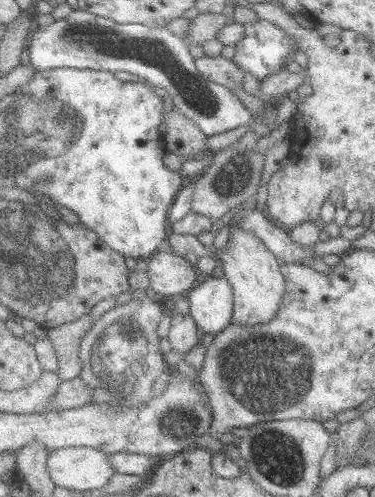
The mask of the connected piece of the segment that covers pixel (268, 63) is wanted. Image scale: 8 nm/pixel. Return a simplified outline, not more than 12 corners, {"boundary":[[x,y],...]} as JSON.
{"boundary":[[273,21],[244,25],[232,60],[259,83],[286,67],[297,48]]}

